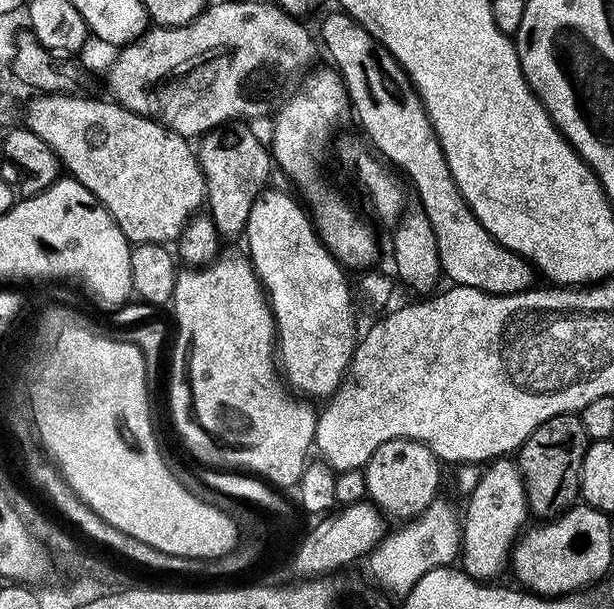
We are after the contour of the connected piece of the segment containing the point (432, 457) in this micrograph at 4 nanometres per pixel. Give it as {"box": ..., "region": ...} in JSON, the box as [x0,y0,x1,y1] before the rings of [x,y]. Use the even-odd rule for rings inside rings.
{"box":[362,439,442,521],"region":[[[391,439],[386,441],[386,445],[378,445],[378,449],[374,449],[374,453],[362,468],[367,498],[385,516],[391,517],[393,515],[394,518],[400,519],[396,521],[415,519],[437,498],[436,490],[440,487],[440,467],[442,468],[441,460],[436,458],[436,454],[427,445],[420,443],[418,440]]]}

